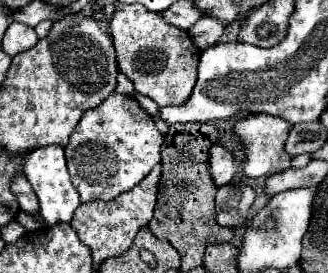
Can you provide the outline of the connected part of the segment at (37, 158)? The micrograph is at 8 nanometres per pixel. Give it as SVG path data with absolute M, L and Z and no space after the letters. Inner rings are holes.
M49 145L45 149L37 149L31 151L23 157L23 171L27 181L31 183L37 199L39 199L39 213L37 215L29 215L25 211L17 213L17 223L21 223L25 227L25 231L37 231L37 229L45 229L45 227L53 227L57 223L69 223L73 219L75 209L81 205L79 203L79 195L75 191L75 187L71 185L71 177L65 165L65 155L63 155L63 147L59 145Z

